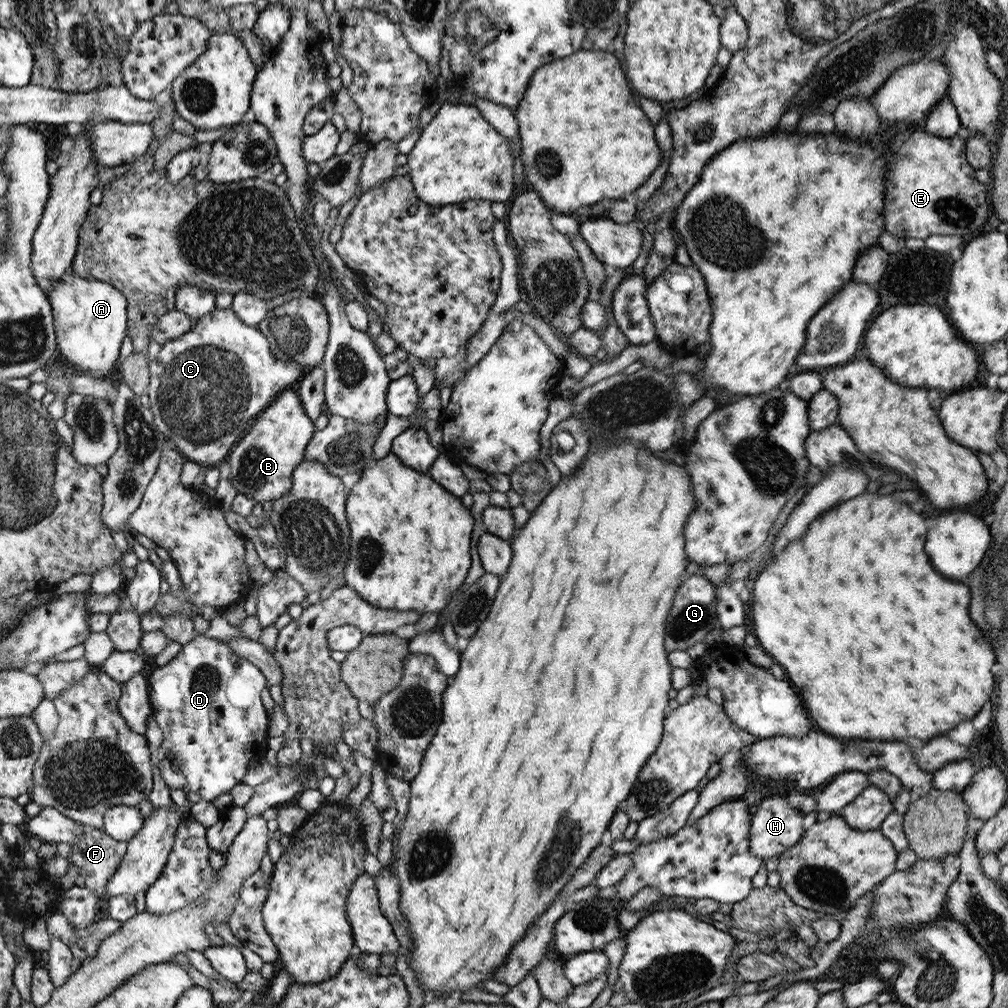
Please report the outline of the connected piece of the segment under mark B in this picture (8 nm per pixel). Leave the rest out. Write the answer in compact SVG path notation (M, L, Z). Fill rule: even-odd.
M292 387L282 391L276 400L270 403L261 418L250 429L250 434L243 436L241 443L230 452L229 460L232 482L237 494L244 494L255 502L280 499L293 488L293 472L304 460L304 448L309 447L314 432L312 418L306 416L303 402Z

